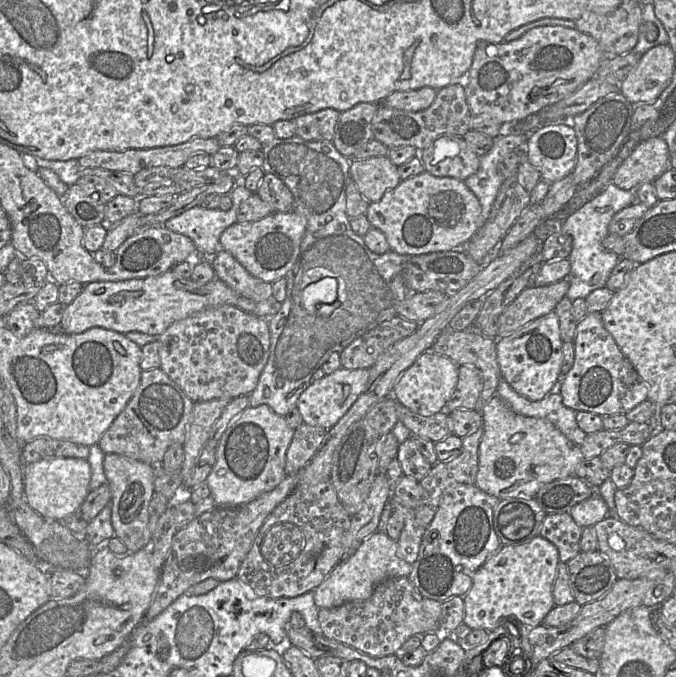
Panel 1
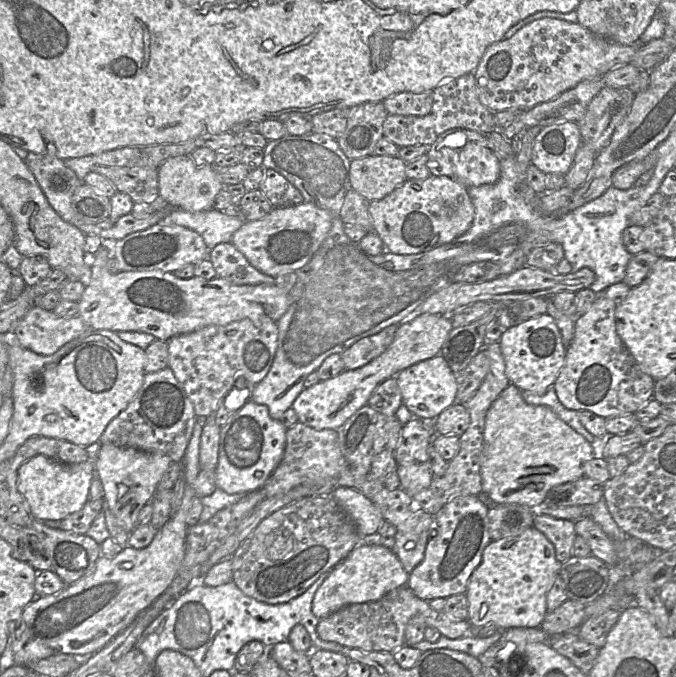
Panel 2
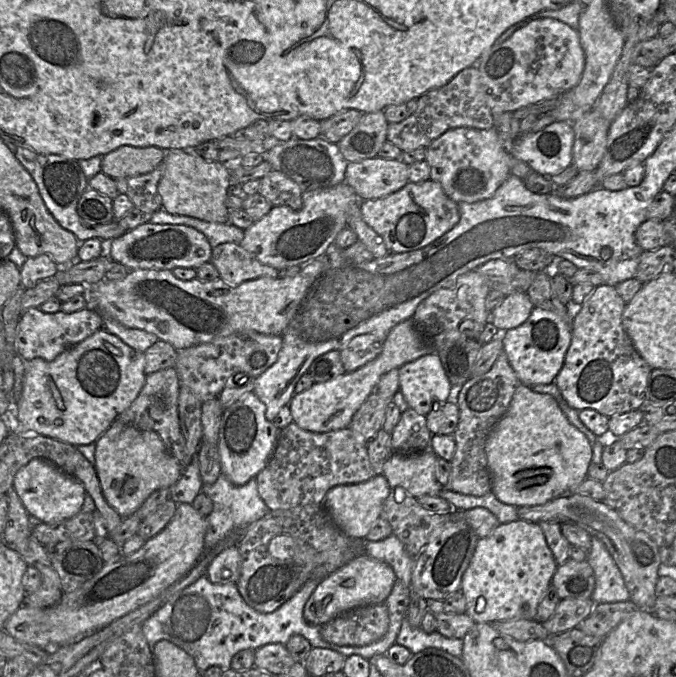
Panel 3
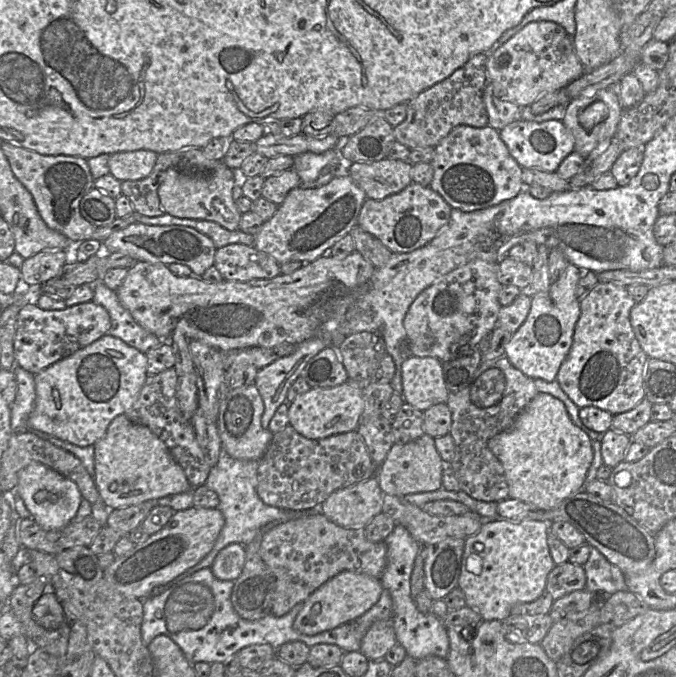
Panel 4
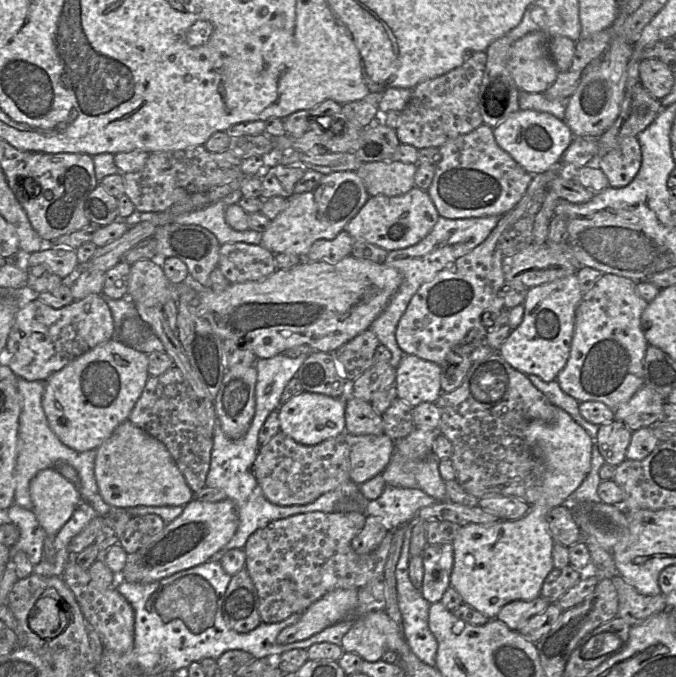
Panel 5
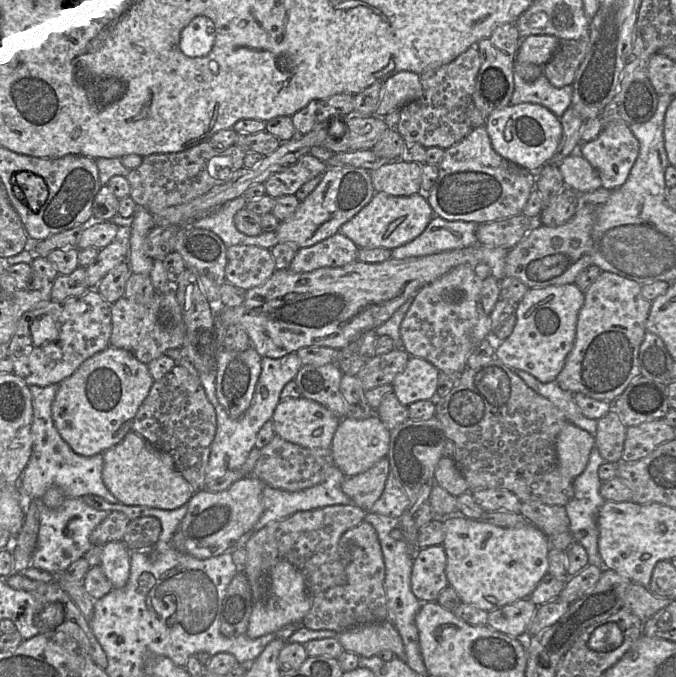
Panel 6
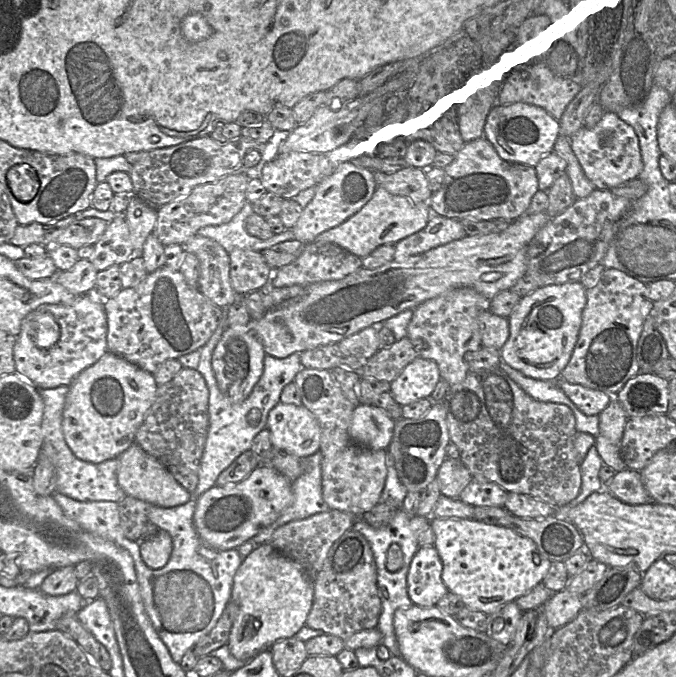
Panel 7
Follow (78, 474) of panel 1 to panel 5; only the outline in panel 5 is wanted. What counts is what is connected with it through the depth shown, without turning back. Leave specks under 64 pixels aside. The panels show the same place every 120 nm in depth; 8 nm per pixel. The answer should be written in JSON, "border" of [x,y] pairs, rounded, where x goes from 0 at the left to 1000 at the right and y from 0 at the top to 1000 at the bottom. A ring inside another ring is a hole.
{"border":[[[70,691],[58,696],[44,710],[43,724],[49,743],[47,753],[67,784],[64,826],[72,832],[80,832],[83,823],[83,811],[80,808],[81,792],[105,765],[111,752],[121,740],[118,725],[112,716],[80,691]]]}

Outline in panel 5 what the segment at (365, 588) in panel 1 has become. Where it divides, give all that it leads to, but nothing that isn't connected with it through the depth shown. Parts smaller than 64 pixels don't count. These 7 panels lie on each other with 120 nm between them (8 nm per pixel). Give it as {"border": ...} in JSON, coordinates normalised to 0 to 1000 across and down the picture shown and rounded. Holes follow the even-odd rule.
{"border":[[[530,869],[497,870],[482,876],[445,905],[444,916],[410,939],[410,950],[428,951],[459,942],[512,913],[530,889]]]}

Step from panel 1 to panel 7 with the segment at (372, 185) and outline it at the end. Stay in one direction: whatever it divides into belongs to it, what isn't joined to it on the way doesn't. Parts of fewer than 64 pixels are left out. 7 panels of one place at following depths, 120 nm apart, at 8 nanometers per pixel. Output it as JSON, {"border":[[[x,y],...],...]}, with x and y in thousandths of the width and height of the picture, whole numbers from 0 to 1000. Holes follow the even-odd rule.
{"border":[[[607,245],[581,256],[556,254],[556,266],[558,275],[564,273],[575,285],[587,290],[596,290],[605,294],[609,300],[633,300],[639,290],[630,253],[623,248]]]}

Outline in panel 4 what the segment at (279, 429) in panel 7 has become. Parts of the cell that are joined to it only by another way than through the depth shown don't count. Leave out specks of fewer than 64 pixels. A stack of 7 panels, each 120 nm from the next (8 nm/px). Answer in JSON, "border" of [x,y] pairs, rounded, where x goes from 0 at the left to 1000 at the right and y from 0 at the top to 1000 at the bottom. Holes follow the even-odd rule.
{"border":[[[522,561],[490,572],[460,573],[426,595],[428,626],[456,648],[478,648],[490,643],[528,635],[538,606],[537,567]]]}

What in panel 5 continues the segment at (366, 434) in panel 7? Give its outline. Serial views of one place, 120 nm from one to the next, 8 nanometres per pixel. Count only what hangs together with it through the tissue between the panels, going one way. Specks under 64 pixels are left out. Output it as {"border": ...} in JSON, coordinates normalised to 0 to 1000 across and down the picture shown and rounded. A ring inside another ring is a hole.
{"border":[[[509,640],[518,662],[518,709],[533,716],[565,700],[584,666],[584,653],[572,643]]]}

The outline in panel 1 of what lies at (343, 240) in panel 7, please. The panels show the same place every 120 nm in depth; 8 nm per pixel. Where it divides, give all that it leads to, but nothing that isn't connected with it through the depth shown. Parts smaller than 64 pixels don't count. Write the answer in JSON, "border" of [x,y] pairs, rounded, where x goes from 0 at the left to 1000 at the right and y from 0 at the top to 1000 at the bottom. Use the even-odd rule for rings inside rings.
{"border":[[[629,251],[617,260],[607,261],[599,266],[593,266],[593,269],[583,279],[571,284],[561,297],[546,300],[541,319],[549,334],[552,337],[561,338],[570,347],[578,371],[589,374],[592,377],[623,377],[623,375],[633,375],[639,372],[654,372],[654,371],[686,372],[686,362],[713,334],[712,313],[713,309],[707,292],[689,275],[689,272],[683,266],[670,261],[645,261]]]}

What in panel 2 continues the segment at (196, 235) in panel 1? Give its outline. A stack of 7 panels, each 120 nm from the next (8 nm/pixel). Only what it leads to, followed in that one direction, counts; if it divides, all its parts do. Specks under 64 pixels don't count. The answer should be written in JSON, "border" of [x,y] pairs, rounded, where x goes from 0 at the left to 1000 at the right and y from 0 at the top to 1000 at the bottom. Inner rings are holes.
{"border":[[[257,309],[235,329],[243,334],[271,334],[291,343],[308,368],[314,369],[324,359],[342,357],[345,346],[359,332],[359,325],[317,309],[299,313]]]}

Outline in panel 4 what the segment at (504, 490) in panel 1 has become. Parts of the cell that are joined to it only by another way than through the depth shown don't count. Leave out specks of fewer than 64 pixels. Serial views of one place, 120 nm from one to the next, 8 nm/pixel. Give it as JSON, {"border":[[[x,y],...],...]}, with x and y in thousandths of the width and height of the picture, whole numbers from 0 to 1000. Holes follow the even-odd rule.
{"border":[[[796,581],[753,634],[722,651],[722,660],[744,687],[753,736],[800,753],[815,753],[864,724],[867,700],[877,681],[873,645],[845,622],[834,597],[808,581]]]}

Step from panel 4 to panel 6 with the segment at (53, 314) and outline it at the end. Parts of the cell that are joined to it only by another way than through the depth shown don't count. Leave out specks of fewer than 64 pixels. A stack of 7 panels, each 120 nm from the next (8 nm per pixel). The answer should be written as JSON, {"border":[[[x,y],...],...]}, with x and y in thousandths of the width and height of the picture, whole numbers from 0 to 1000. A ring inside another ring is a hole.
{"border":[[[132,427],[120,437],[105,439],[93,446],[68,445],[37,461],[10,508],[10,527],[19,536],[19,551],[41,570],[86,569],[105,555],[124,533],[161,511],[164,486],[164,449],[142,427]],[[64,467],[74,467],[80,473],[87,495],[80,504],[52,510],[44,496],[46,480]]]}

